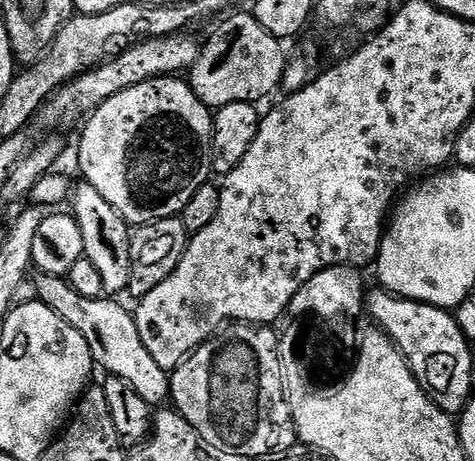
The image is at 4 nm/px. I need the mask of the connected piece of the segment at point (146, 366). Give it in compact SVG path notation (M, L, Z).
M37 274L36 291L39 302L44 303L58 317L62 317L71 327L78 329L82 337L86 337L86 345L90 345L93 364L100 367L113 379L126 381L146 401L149 407L160 409L169 402L172 394L172 385L169 372L162 370L158 361L150 357L150 349L142 345L142 337L138 333L135 314L112 297L91 299L74 293L67 278L58 275Z

